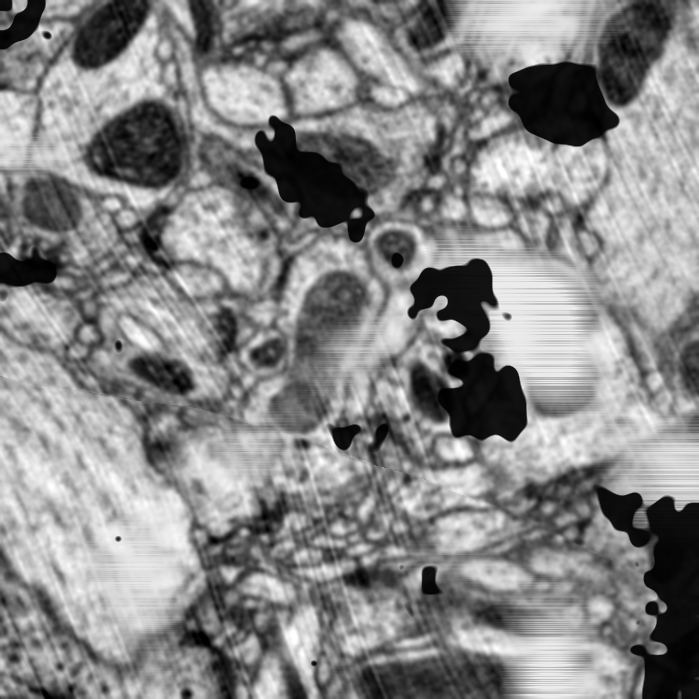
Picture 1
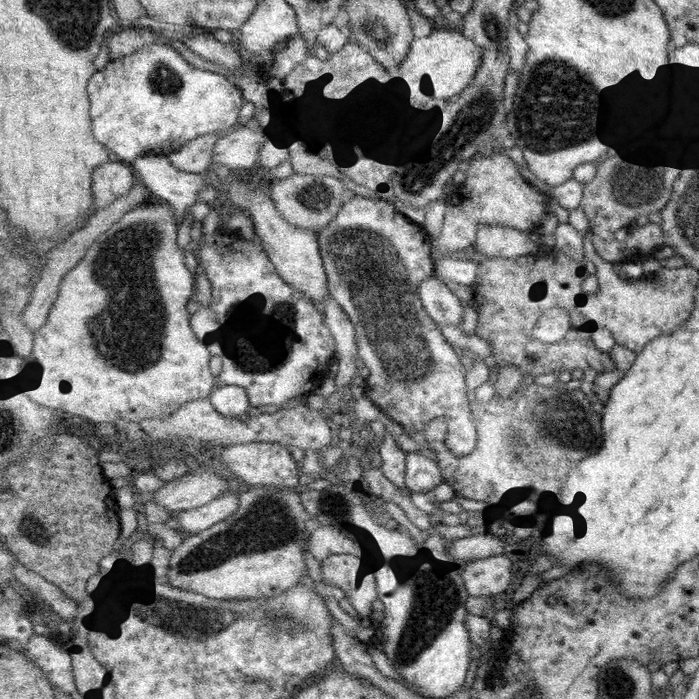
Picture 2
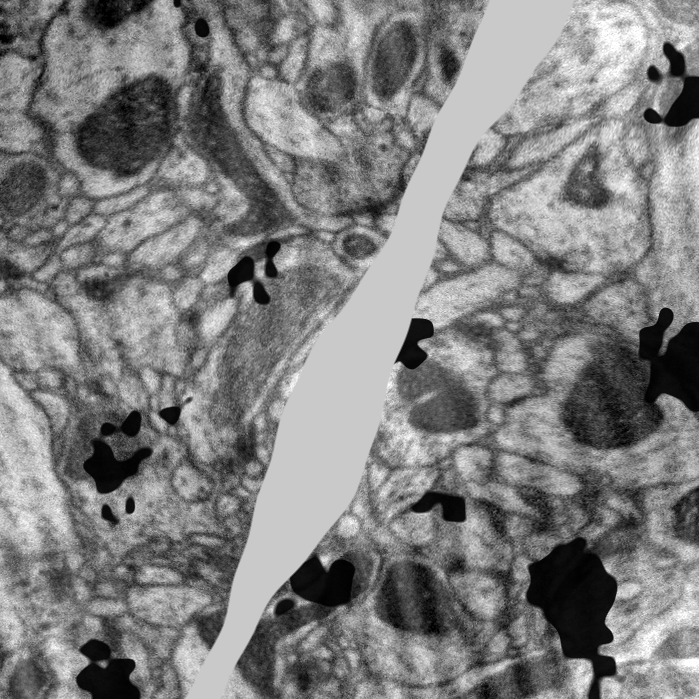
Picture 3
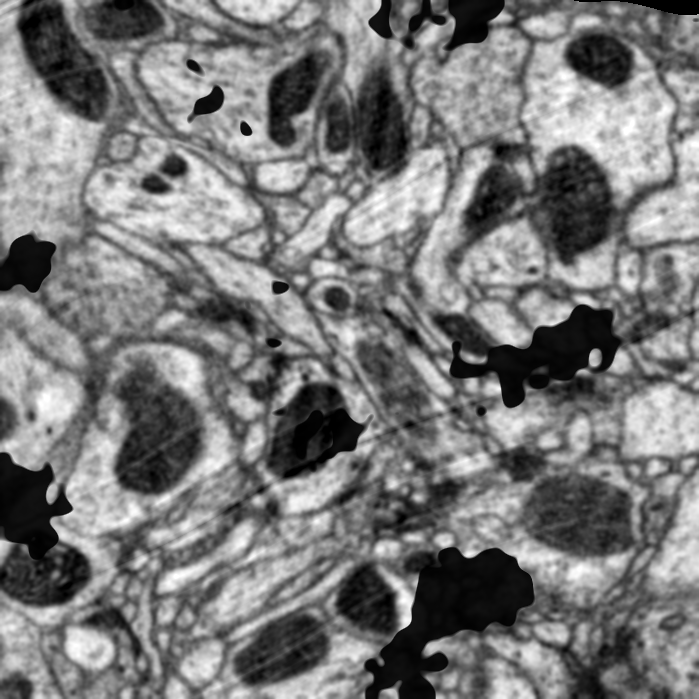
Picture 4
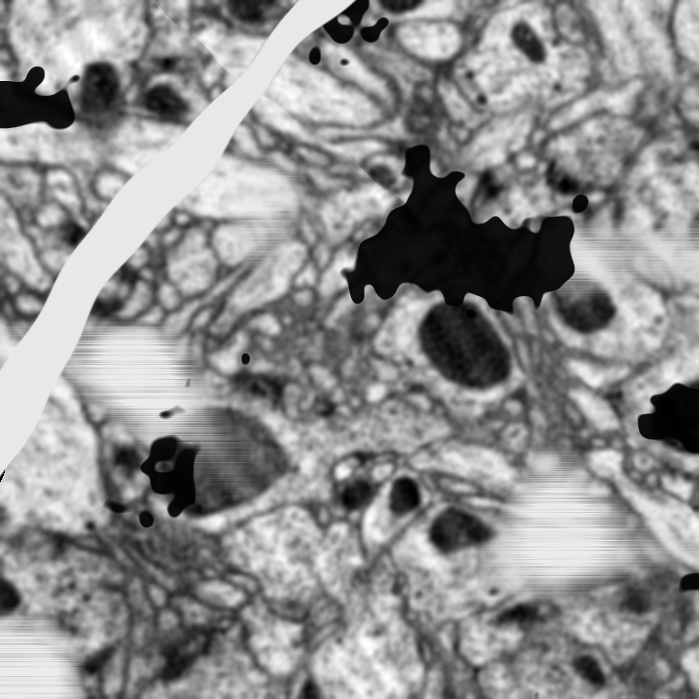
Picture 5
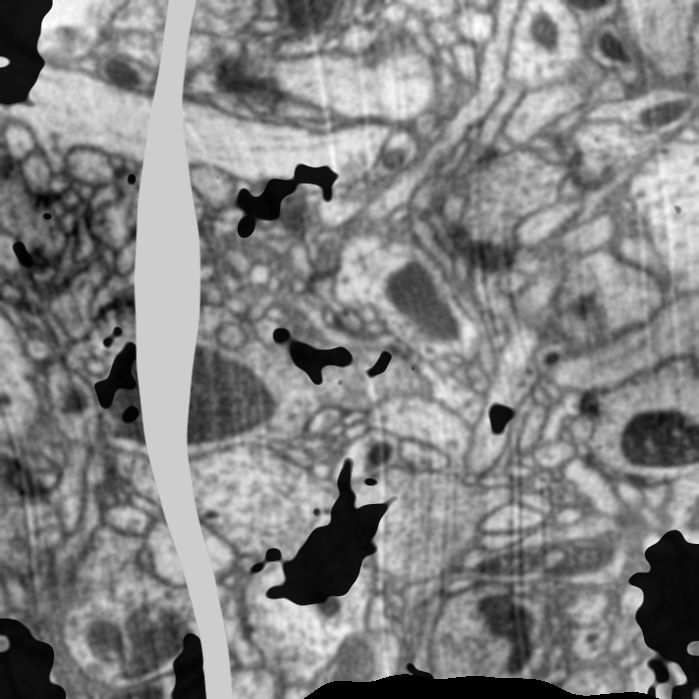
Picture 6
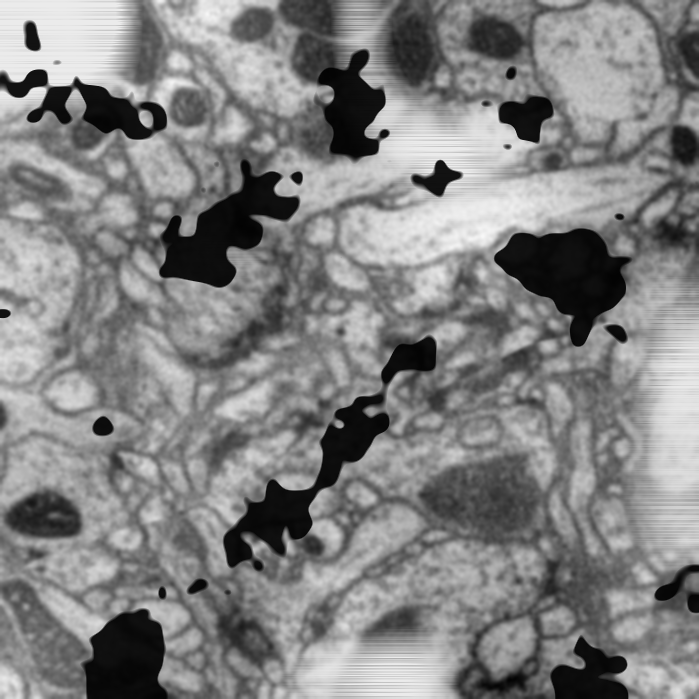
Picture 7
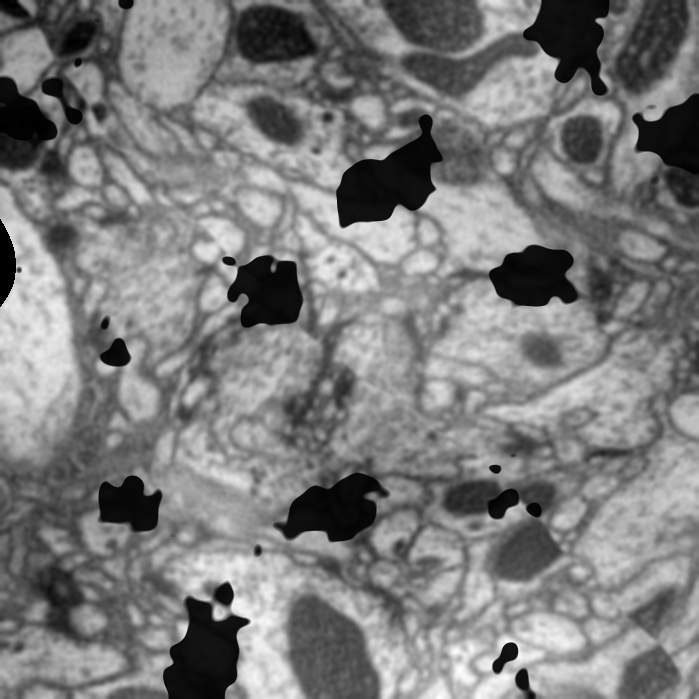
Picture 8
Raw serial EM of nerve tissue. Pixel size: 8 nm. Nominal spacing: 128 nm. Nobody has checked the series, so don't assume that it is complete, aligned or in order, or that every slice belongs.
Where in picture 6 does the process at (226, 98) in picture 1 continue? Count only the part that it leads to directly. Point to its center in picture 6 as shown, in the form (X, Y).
(387, 81)

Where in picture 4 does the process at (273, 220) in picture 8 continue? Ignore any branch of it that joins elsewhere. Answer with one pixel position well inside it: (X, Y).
(505, 327)

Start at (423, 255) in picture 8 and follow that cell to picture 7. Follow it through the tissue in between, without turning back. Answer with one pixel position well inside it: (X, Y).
(341, 274)

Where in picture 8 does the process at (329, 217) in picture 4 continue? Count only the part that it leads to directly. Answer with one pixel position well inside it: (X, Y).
(367, 109)

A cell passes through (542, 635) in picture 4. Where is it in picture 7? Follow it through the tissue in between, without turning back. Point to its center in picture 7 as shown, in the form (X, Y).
(561, 621)

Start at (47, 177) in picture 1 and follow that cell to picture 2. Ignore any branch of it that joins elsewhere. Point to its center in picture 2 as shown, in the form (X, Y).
(638, 179)

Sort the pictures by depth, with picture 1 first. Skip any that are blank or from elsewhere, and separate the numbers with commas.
1, 2, 3, 4, 5, 6, 7, 8

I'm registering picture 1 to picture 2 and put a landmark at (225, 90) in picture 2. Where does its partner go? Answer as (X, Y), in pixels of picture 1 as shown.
(492, 146)

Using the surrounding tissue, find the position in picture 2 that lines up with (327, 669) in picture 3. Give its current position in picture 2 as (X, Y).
(348, 606)

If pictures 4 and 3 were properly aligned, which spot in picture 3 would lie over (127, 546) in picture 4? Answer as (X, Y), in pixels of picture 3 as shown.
(630, 487)

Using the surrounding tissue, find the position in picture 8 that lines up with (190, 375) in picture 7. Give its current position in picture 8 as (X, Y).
(555, 387)

